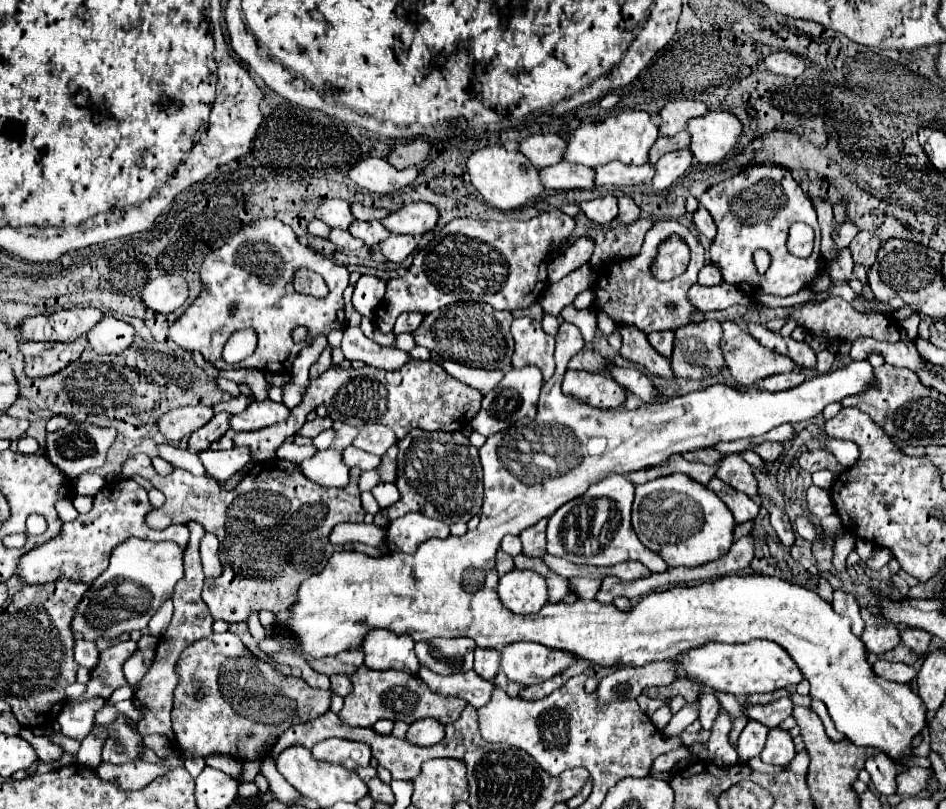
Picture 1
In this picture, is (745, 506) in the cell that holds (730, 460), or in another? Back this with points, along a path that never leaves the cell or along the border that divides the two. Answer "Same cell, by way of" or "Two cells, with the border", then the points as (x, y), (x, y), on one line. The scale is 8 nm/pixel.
Two cells, with the border (716, 476), (727, 485), (731, 485), (733, 489), (746, 493), (751, 499), (759, 500)

